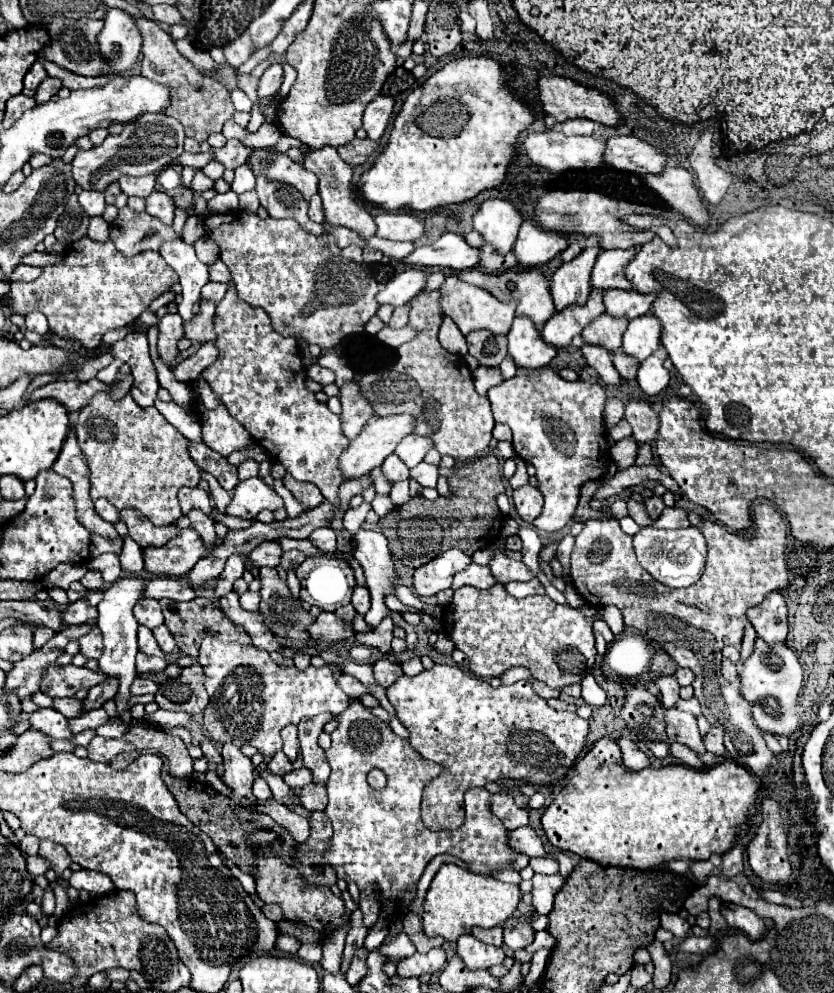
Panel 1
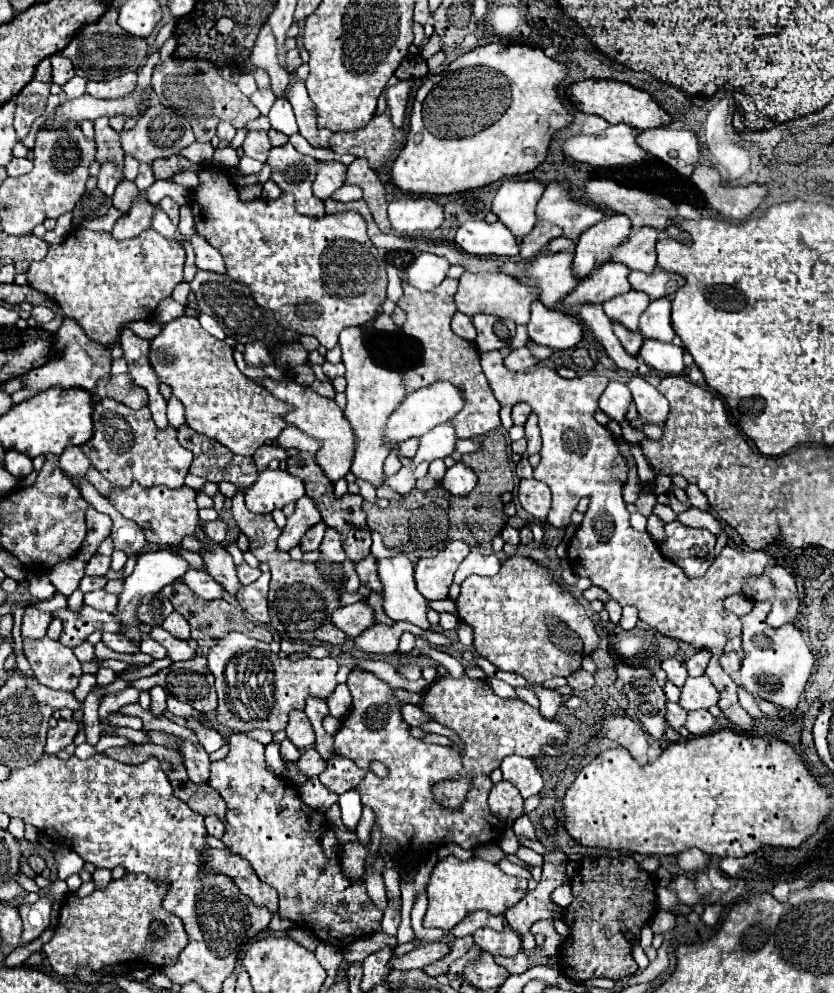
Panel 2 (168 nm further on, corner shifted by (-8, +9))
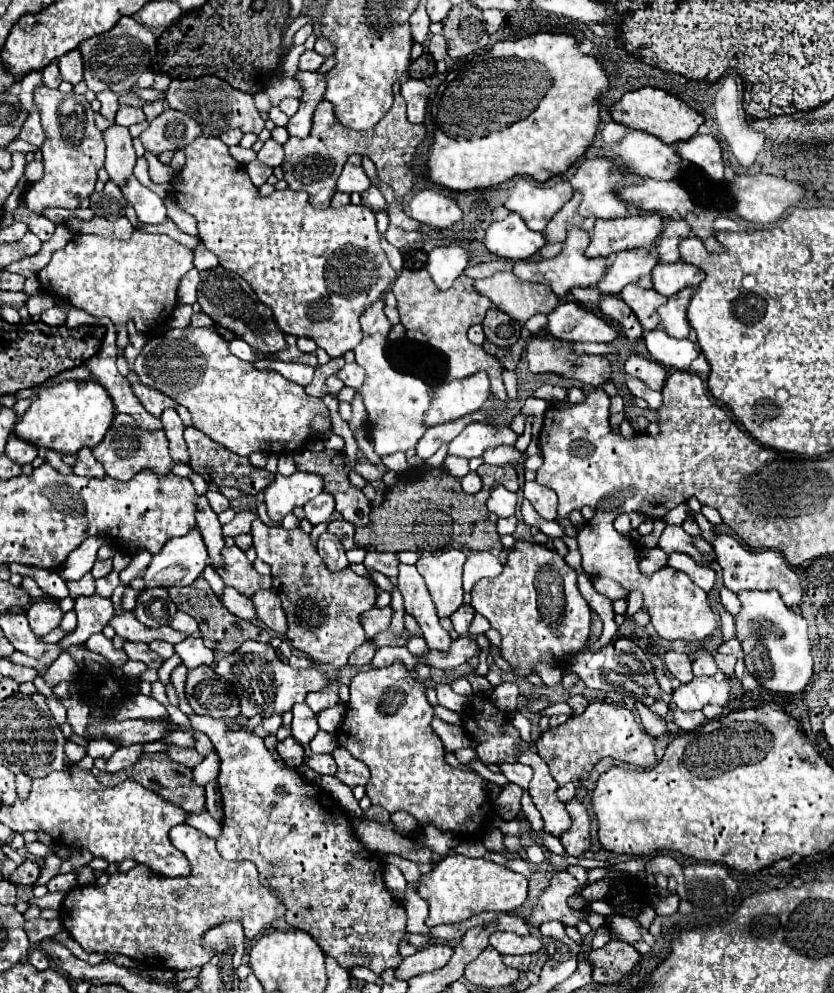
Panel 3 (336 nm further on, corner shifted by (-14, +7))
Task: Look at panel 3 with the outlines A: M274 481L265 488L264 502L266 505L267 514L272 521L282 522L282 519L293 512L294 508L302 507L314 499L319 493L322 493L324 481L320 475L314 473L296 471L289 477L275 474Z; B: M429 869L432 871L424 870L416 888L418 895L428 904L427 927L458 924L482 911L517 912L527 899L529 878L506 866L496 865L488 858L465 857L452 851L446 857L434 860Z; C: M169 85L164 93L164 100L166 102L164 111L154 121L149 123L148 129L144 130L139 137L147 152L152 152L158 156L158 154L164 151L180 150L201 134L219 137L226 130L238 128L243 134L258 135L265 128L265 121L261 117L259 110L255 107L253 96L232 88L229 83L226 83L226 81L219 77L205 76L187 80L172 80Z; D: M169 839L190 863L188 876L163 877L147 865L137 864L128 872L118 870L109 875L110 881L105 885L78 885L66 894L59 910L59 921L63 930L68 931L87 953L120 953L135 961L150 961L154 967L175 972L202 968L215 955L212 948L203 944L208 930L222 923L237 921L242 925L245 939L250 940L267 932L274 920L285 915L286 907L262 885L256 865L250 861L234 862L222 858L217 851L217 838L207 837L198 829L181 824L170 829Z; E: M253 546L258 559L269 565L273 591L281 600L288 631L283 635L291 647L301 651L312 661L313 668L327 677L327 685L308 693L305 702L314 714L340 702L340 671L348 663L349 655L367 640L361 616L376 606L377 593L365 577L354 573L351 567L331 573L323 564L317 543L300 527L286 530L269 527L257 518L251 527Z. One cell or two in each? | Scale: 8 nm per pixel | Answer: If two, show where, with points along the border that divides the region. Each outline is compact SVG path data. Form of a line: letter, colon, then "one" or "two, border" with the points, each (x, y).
A: one
B: one
C: two, border (166, 105), (168, 104), (172, 108), (182, 110), (189, 115), (200, 126), (202, 133)
D: one
E: one

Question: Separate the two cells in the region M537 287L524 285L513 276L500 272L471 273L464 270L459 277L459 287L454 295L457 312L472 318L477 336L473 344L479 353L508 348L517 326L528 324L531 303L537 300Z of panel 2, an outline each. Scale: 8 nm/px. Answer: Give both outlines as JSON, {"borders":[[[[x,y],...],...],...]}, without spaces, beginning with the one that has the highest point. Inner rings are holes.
{"borders":[[[[464,270],[459,277],[459,287],[454,295],[457,312],[474,318],[481,313],[512,320],[514,324],[526,325],[531,317],[531,303],[537,300],[537,287],[524,285],[513,276],[500,272],[471,273]]],[[[481,313],[472,321],[477,332],[473,344],[481,354],[508,348],[517,331],[517,325],[512,320],[500,319],[496,315]]]]}

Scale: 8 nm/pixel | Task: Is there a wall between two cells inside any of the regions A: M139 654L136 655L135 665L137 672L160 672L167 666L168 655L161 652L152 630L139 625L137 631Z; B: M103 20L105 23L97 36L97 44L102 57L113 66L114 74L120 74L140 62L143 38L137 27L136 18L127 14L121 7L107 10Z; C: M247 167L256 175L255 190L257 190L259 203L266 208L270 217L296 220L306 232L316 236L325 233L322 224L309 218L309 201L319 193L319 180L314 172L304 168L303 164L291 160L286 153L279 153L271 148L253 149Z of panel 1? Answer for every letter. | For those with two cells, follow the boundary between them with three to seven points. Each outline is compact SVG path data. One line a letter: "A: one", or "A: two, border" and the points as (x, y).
A: two, border (139, 652), (153, 655), (167, 658)
B: one
C: two, border (256, 175), (262, 174), (270, 179), (291, 184), (308, 201)

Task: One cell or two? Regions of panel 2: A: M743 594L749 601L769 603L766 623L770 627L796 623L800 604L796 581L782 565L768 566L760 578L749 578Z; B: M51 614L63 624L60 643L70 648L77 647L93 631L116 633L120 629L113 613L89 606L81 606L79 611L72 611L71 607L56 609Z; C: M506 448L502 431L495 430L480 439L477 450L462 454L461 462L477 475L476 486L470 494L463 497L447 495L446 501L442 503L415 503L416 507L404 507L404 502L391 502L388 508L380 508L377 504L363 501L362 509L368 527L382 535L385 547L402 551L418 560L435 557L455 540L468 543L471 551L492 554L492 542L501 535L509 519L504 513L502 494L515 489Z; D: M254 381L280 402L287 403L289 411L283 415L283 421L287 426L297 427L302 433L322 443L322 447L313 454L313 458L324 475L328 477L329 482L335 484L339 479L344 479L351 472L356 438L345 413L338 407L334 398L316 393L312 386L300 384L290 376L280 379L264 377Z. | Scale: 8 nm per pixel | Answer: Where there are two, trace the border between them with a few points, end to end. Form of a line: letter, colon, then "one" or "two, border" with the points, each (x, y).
A: one
B: one
C: one
D: one

